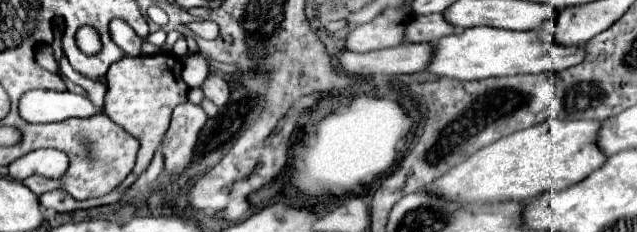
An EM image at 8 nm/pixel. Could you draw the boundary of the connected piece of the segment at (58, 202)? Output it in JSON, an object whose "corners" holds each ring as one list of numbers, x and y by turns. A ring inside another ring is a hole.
{"corners":[[51,190,45,192,43,196,39,196,39,202,43,208,53,208,57,212,73,212,79,208,93,208,93,206,103,206,99,204,99,200,73,200,71,196,67,196,67,192,63,190]]}

